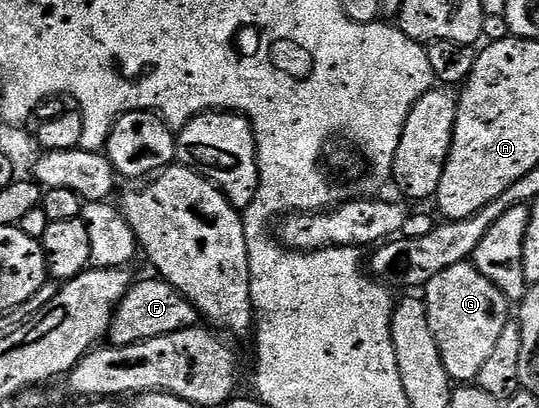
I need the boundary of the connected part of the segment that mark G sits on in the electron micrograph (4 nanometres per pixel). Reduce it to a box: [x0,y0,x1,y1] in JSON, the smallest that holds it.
[422,262,510,382]

